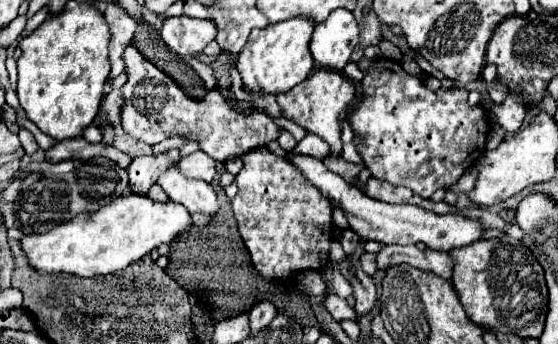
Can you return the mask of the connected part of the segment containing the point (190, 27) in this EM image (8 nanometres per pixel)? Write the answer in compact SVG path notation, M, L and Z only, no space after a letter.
M174 17L166 19L162 25L162 41L180 57L194 57L202 53L202 49L216 39L216 25L206 19L194 17Z

